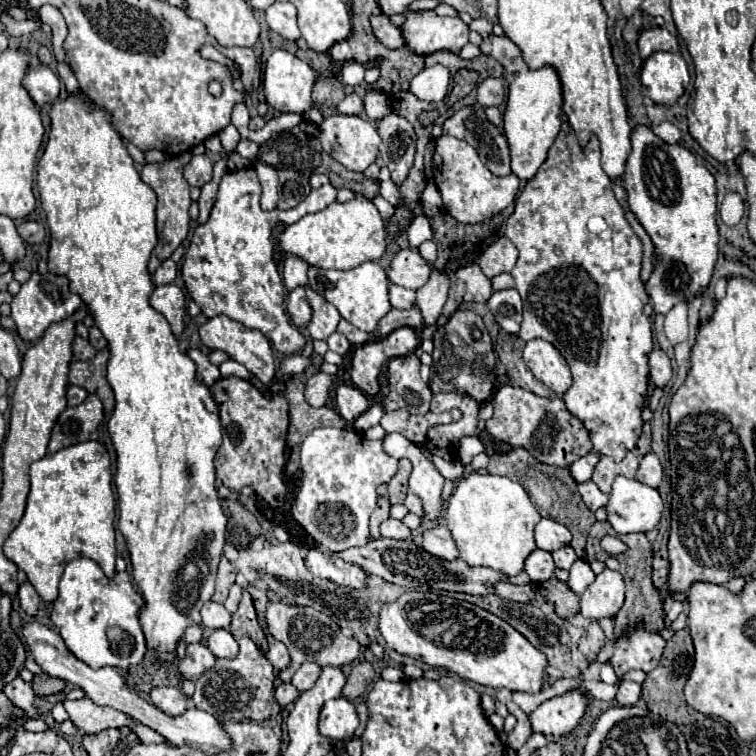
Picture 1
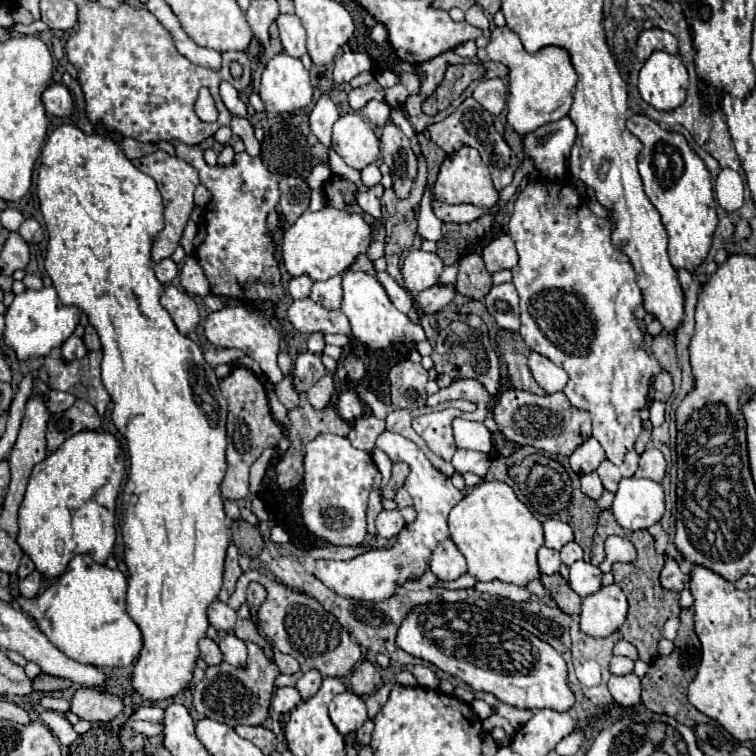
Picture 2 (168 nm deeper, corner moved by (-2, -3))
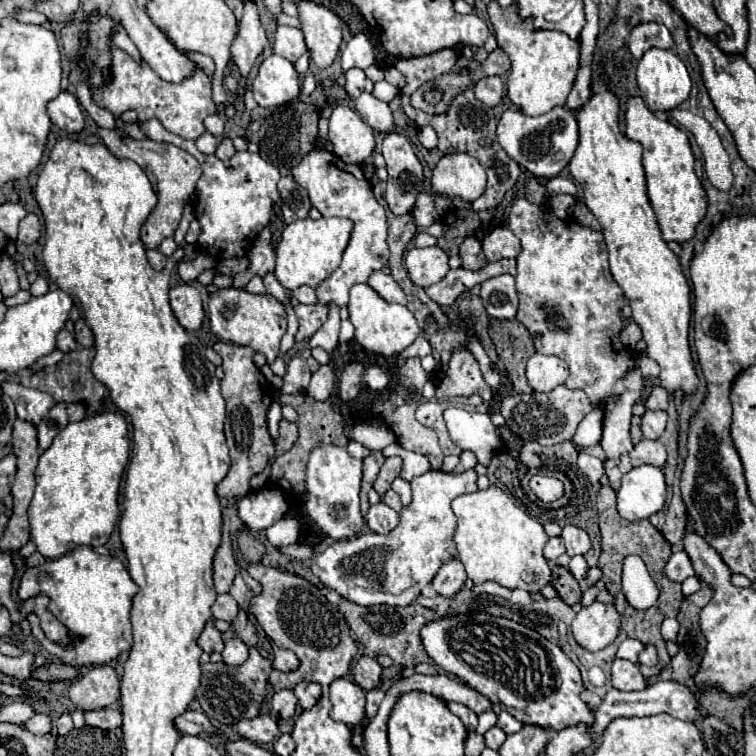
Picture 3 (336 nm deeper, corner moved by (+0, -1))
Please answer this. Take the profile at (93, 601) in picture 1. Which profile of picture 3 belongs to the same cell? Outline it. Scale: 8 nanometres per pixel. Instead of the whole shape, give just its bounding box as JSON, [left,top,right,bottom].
[17,546,139,668]

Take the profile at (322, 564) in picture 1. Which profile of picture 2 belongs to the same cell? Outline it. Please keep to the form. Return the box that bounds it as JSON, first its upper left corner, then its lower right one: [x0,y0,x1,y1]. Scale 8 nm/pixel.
[315,430,463,602]

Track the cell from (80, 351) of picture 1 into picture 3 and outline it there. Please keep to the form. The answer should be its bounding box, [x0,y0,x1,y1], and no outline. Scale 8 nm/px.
[57,328,77,352]

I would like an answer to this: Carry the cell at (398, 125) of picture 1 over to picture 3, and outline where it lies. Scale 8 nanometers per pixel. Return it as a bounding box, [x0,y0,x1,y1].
[383,132,423,216]

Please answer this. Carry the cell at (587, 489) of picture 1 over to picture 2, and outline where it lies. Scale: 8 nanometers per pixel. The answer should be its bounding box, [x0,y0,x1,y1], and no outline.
[581,472,605,500]

